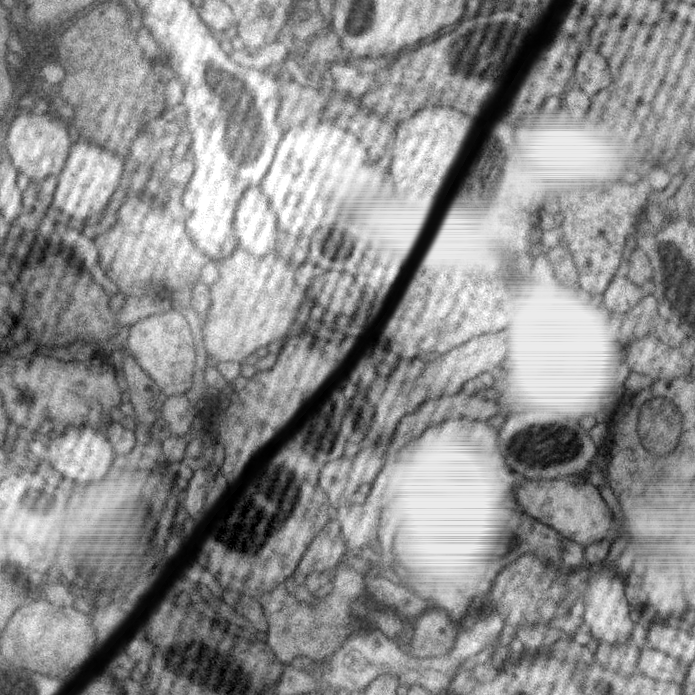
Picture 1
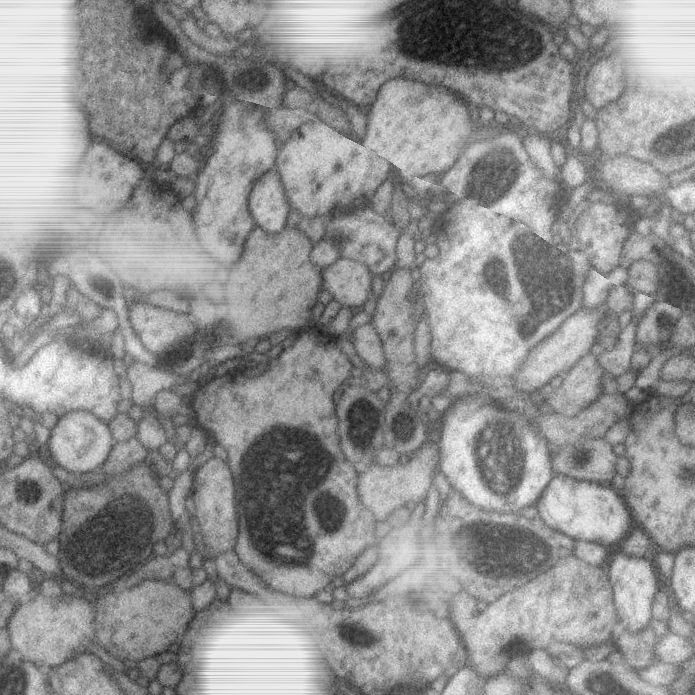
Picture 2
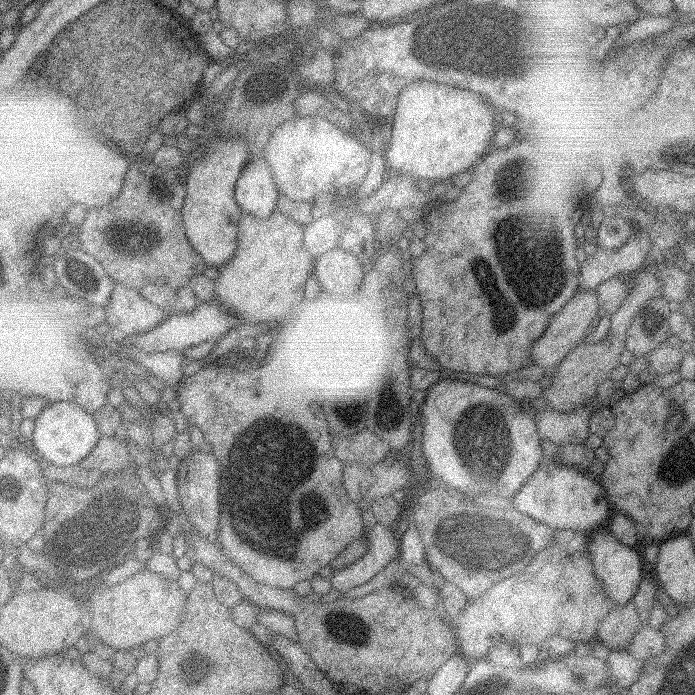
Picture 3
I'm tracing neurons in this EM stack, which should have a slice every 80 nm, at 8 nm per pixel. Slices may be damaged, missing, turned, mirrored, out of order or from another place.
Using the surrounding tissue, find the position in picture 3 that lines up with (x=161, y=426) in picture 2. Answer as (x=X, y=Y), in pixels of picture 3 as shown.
(x=144, y=420)

